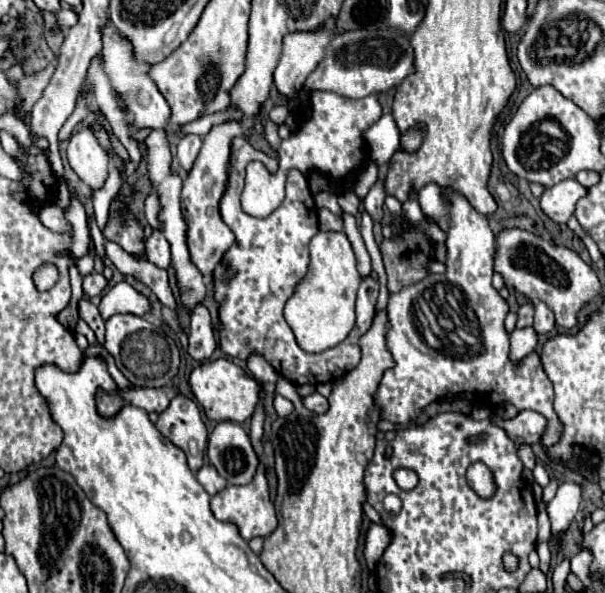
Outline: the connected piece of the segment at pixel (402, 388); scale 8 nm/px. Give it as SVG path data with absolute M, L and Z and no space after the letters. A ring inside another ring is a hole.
M429 183L419 191L419 205L423 213L433 219L447 233L447 271L443 275L427 275L415 285L403 287L393 293L387 305L391 329L387 331L387 347L395 359L395 367L385 371L383 381L377 389L377 405L383 409L383 419L405 425L417 419L423 409L441 399L467 399L473 405L505 405L511 403L515 409L531 409L547 419L545 435L541 437L543 447L551 447L559 441L559 419L553 411L553 383L541 367L537 351L529 353L521 361L509 357L509 331L505 329L505 315L509 313L507 301L491 285L493 279L493 253L495 235L489 229L485 217L481 217L465 197L449 195L443 197L439 185ZM427 319L435 319L437 325L429 325Z

